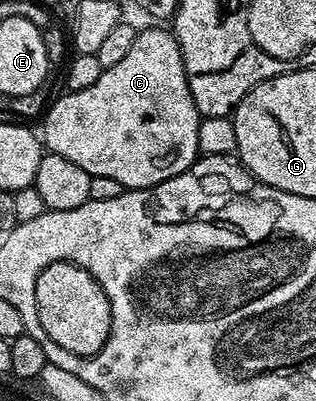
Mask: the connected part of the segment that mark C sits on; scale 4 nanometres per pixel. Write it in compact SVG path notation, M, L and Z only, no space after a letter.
M140 29L133 40L133 48L129 48L129 53L113 64L113 68L104 70L101 76L97 76L97 84L89 84L89 88L74 92L63 92L63 95L52 104L47 110L47 115L43 118L43 130L41 129L41 142L50 153L57 156L65 156L65 160L73 160L77 168L85 168L92 178L97 176L109 176L109 180L117 180L117 184L129 190L144 190L150 186L161 184L178 174L184 174L190 170L191 165L200 157L199 145L197 144L197 128L201 119L197 112L197 104L193 104L193 96L189 92L189 80L185 72L183 63L183 53L179 50L179 45L174 33L167 30L142 30Z

